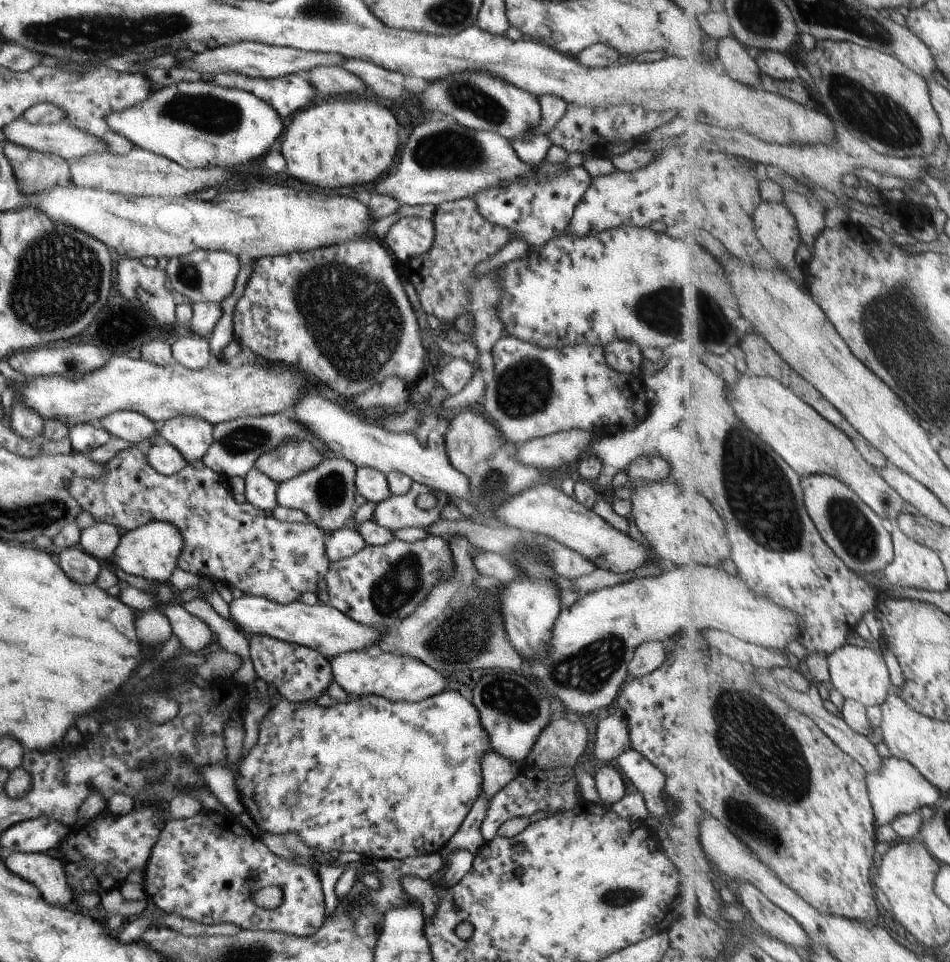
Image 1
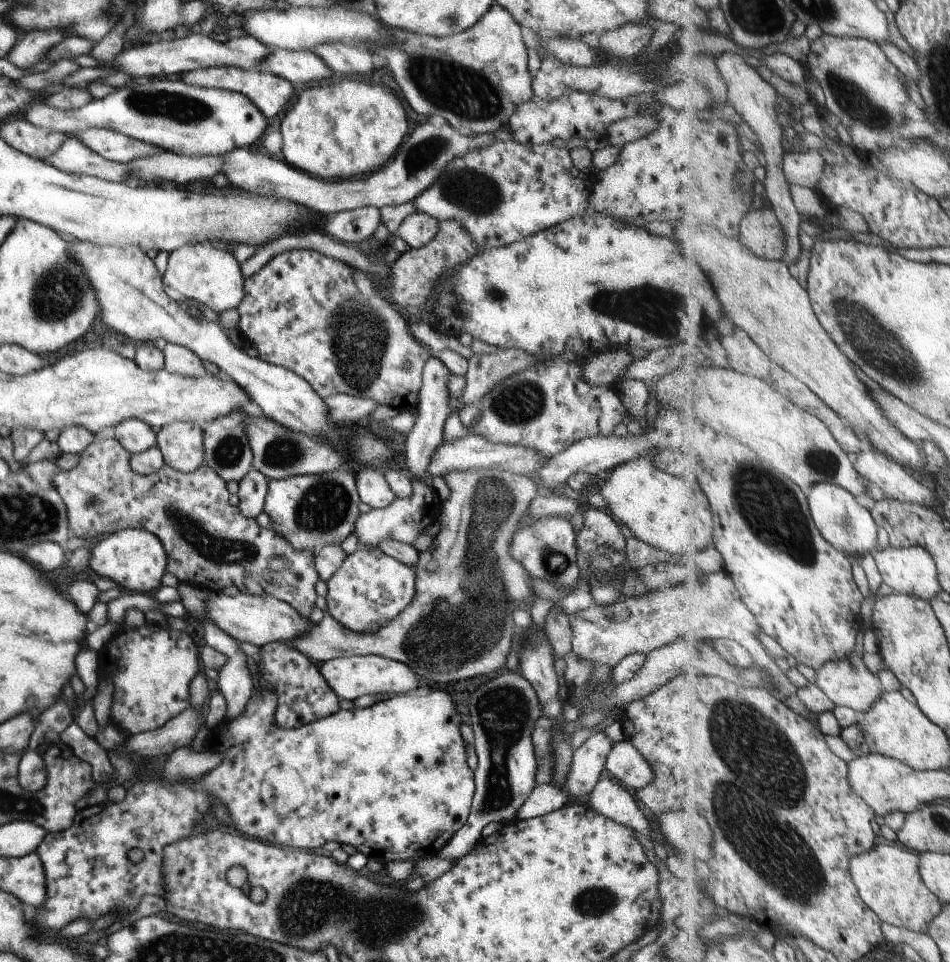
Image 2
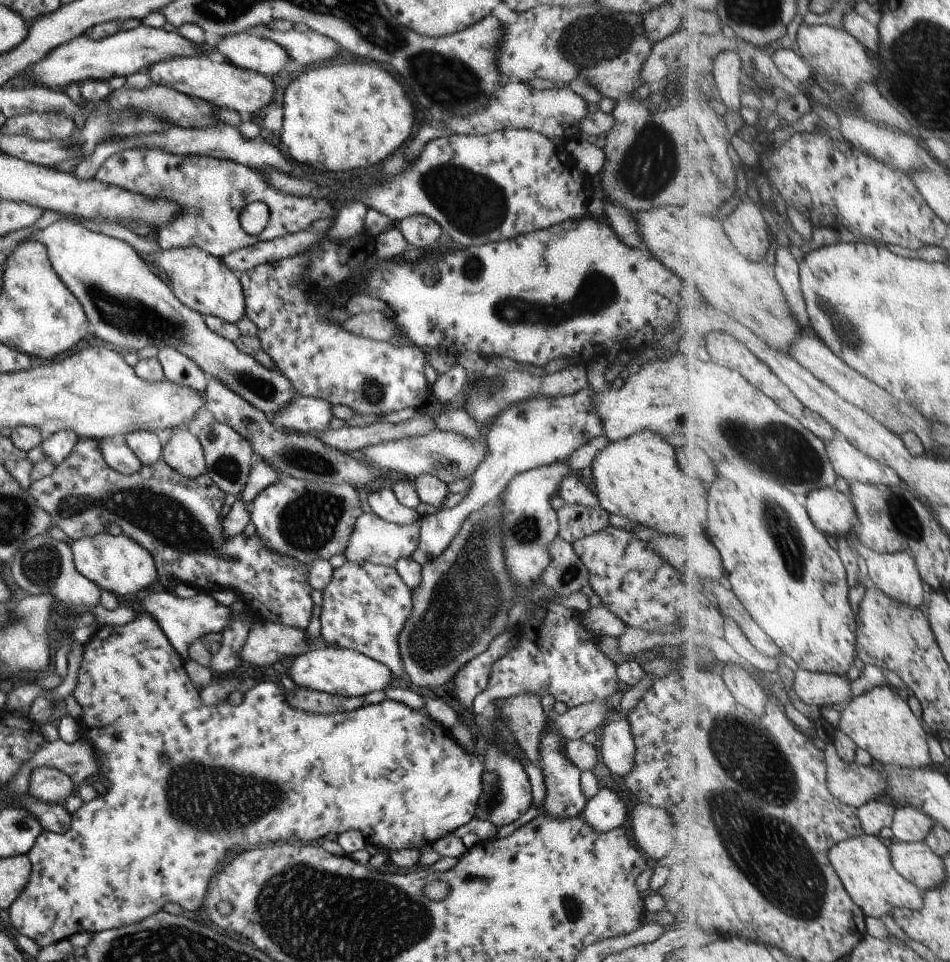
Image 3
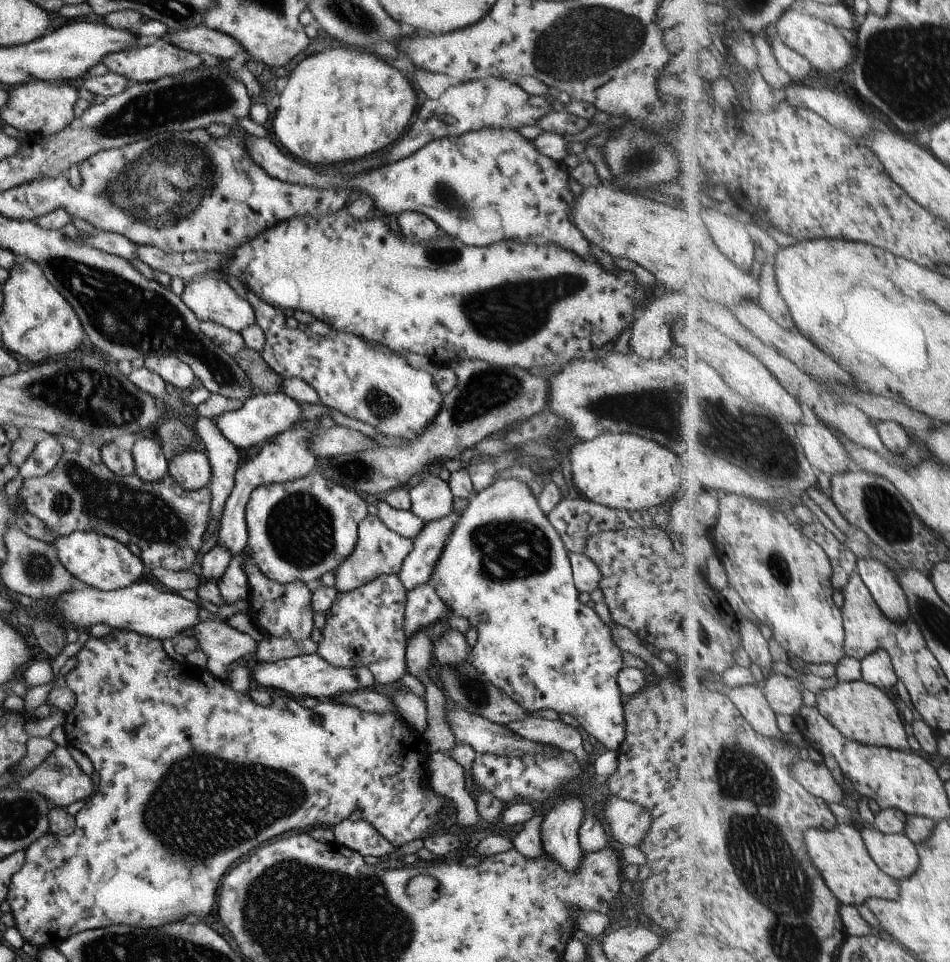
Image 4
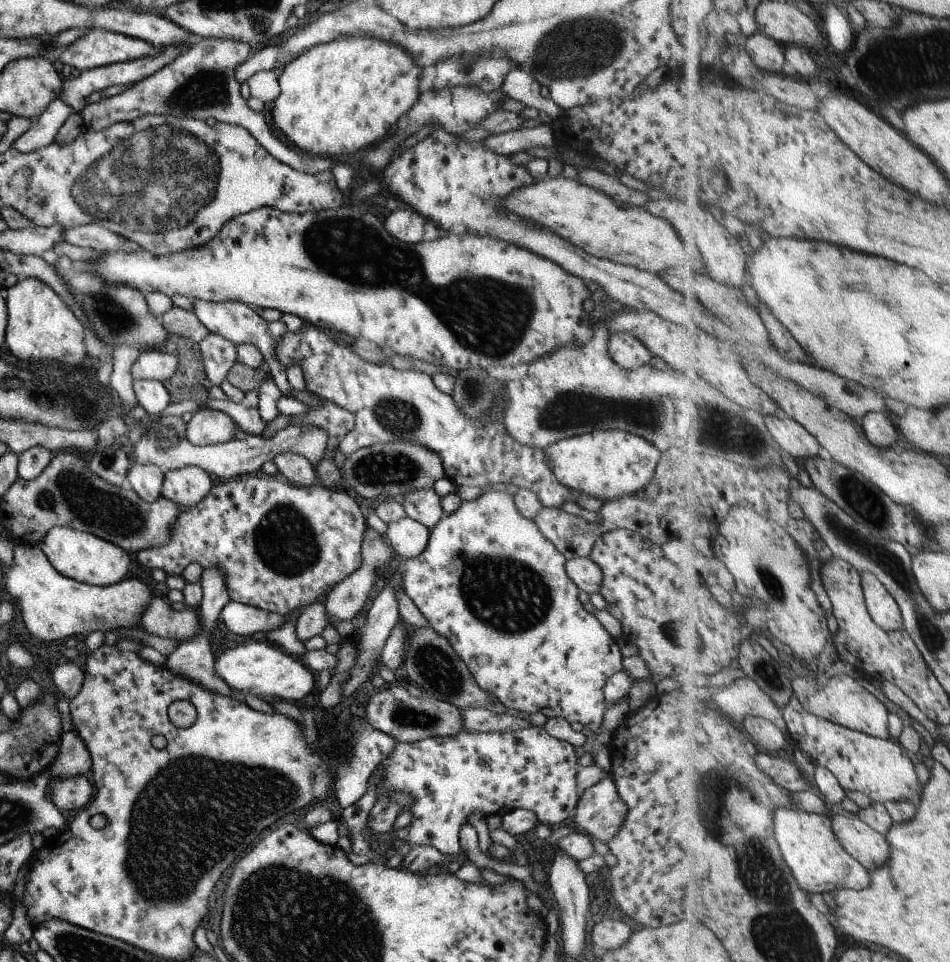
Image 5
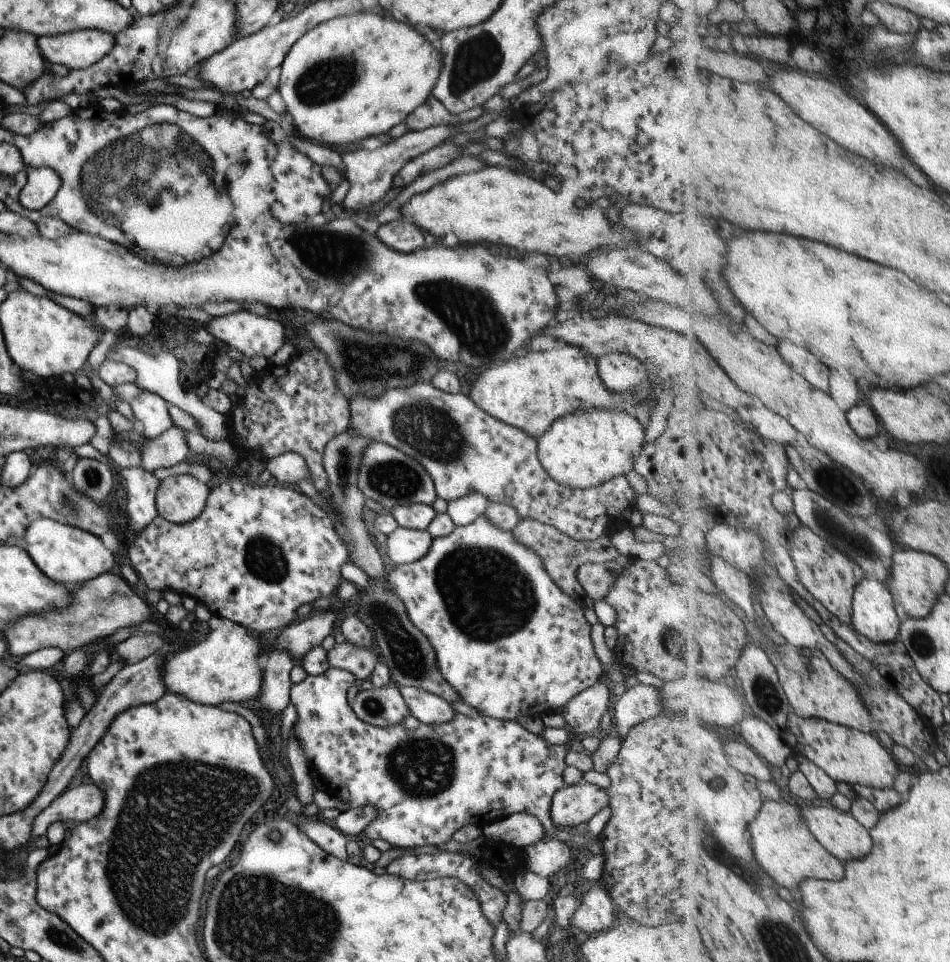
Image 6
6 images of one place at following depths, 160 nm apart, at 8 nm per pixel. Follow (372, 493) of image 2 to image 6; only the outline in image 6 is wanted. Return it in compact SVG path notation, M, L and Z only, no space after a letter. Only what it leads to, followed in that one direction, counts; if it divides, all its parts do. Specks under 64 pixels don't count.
M395 527L387 536L385 554L395 565L413 562L422 557L429 548L432 538L427 531Z

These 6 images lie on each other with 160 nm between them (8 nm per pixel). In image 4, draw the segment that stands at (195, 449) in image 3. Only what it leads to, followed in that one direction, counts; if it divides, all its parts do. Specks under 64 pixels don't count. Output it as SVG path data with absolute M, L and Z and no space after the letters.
M192 448L166 461L167 473L182 489L194 491L208 484L210 466L204 452Z

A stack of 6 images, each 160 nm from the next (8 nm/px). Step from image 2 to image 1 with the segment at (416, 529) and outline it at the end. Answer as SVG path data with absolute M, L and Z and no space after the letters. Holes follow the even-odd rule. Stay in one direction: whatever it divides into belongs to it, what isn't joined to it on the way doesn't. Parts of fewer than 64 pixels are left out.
M412 482L404 495L390 495L374 507L371 519L387 530L400 528L422 528L434 523L439 510L448 503L448 495L440 490L430 489L418 482ZM430 492L437 498L437 503L430 510L421 510L415 506L419 494Z

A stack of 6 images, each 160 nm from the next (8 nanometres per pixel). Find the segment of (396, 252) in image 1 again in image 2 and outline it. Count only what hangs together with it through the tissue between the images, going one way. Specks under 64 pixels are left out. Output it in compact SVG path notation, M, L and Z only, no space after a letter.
M425 213L407 215L396 229L397 239L408 247L418 249L425 246L437 232L438 220Z

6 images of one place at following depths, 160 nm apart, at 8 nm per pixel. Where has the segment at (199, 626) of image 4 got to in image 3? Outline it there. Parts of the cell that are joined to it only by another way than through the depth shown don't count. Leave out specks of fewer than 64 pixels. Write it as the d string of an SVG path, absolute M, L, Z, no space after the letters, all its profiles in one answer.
M255 623L249 629L239 658L255 666L278 665L283 658L293 659L314 649L305 638L305 630L275 623Z

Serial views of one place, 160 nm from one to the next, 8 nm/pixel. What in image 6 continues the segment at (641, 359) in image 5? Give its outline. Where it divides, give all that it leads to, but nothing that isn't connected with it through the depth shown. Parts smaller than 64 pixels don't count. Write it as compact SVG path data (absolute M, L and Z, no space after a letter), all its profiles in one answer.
M610 352L596 359L601 382L614 393L630 393L647 378L646 368L630 354Z

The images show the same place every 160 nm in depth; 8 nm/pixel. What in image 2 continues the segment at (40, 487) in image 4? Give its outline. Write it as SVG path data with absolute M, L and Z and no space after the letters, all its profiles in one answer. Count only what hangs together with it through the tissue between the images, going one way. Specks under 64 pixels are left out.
M115 438L104 440L95 439L89 446L85 447L85 450L80 452L79 456L78 463L73 468L57 473L52 480L54 489L58 492L63 504L66 506L66 515L71 535L92 542L99 537L107 536L107 534L114 533L121 529L145 529L161 541L166 554L166 572L172 574L179 583L190 584L201 590L206 588L211 592L217 593L221 592L222 587L235 586L235 588L238 588L239 592L243 594L269 595L270 597L275 597L280 601L286 602L287 605L292 606L294 611L297 611L304 619L308 620L316 597L313 587L315 586L315 582L319 580L317 571L313 566L315 551L311 549L295 550L285 538L277 534L273 529L261 528L257 525L255 518L244 517L239 512L237 506L231 506L227 501L229 500L229 493L227 493L227 489L225 489L224 480L219 478L204 462L190 473L182 473L171 468L169 465L163 464L163 466L153 474L140 475L131 470L128 463L131 454L129 454L128 450L125 450Z

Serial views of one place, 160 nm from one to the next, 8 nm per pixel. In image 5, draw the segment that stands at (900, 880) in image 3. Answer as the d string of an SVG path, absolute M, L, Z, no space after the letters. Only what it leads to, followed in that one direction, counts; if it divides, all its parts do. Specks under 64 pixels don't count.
M795 808L778 809L774 815L774 833L780 849L798 883L809 892L830 892L839 889L863 890L872 885L872 874L842 845L834 831L832 815L818 815Z

